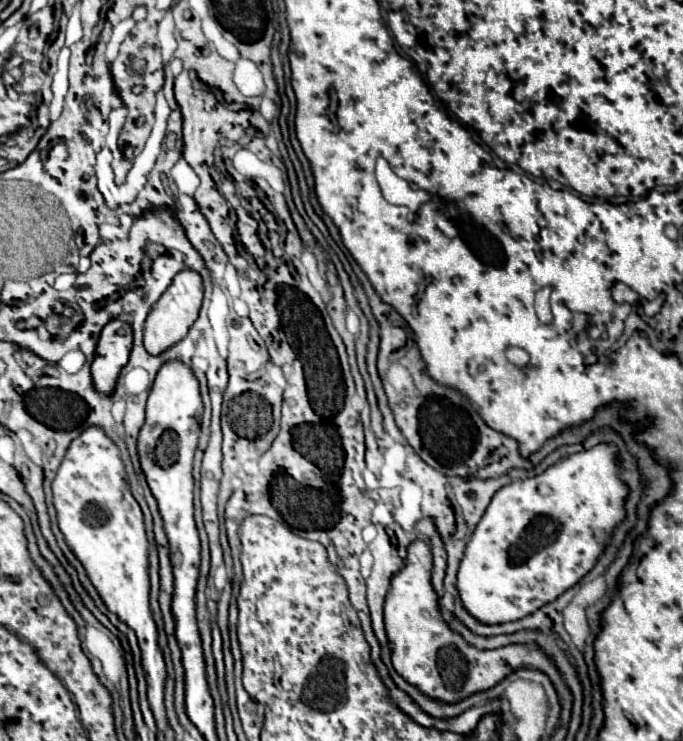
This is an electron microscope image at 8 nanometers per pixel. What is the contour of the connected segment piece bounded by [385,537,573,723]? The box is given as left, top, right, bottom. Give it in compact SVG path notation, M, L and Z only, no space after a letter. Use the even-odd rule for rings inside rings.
M417 537L407 547L405 565L391 579L389 593L385 597L385 629L389 643L393 647L393 667L401 673L409 683L419 687L425 695L433 699L441 699L445 703L457 703L477 691L485 691L505 679L511 671L519 667L535 667L547 673L561 697L561 723L569 723L571 719L571 689L565 685L559 669L551 665L551 657L543 653L537 645L505 645L499 649L481 651L469 645L461 635L449 629L449 625L441 619L439 613L439 597L431 585L431 543L427 537ZM467 663L467 673L465 673Z

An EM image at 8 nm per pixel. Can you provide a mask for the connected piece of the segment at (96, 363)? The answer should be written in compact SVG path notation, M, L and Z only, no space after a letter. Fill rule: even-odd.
M111 319L103 327L101 339L95 349L95 359L91 365L93 383L97 391L105 395L113 393L117 377L129 361L131 345L133 345L133 329L127 321Z

